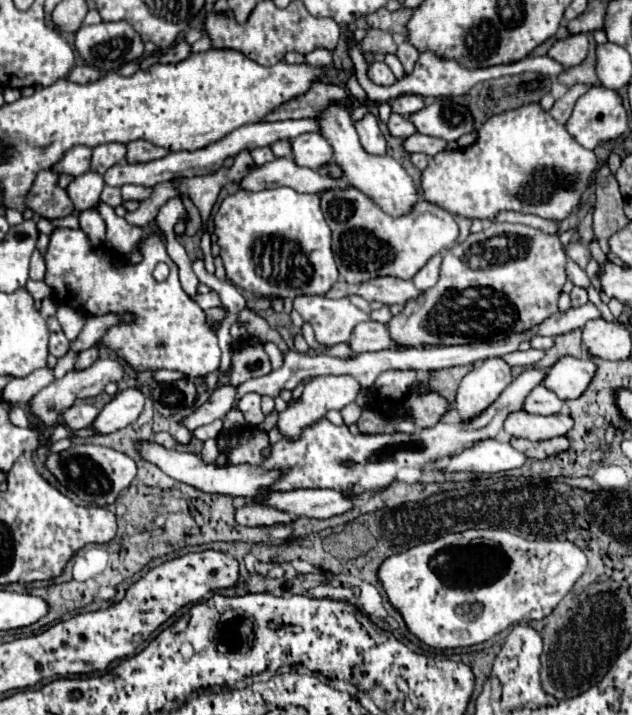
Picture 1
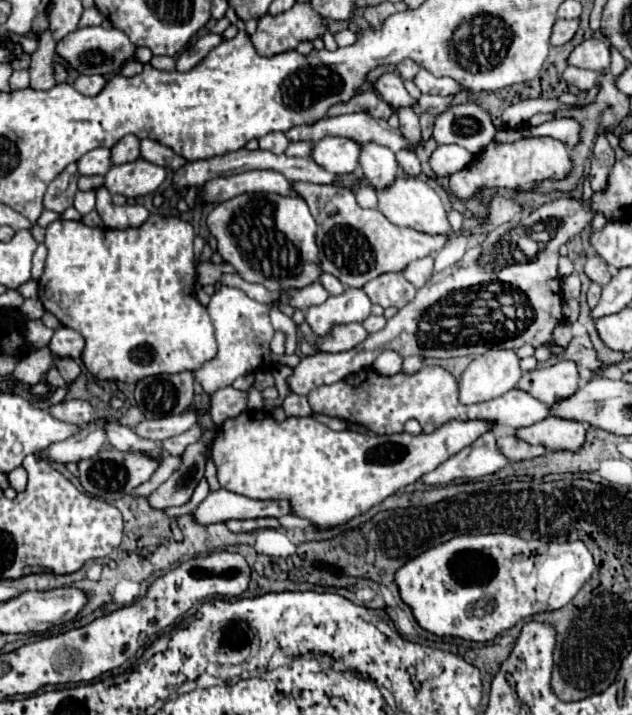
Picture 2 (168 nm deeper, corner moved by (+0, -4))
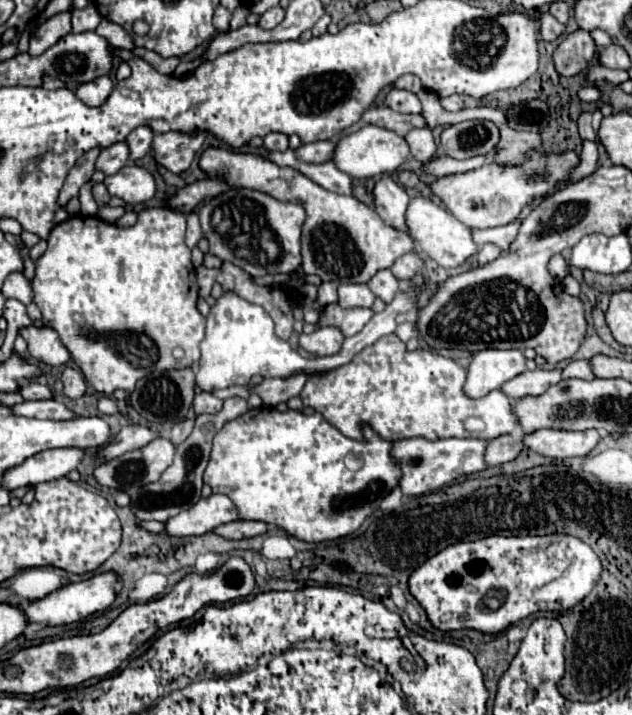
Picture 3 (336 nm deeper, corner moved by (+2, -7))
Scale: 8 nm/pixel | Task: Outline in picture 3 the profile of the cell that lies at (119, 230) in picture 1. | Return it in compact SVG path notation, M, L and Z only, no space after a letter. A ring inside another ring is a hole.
M94 183L92 185L92 195L94 195L94 199L96 199L96 203L102 207L102 205L108 205L108 201L110 201L110 193L106 191L106 187L104 187L104 183Z

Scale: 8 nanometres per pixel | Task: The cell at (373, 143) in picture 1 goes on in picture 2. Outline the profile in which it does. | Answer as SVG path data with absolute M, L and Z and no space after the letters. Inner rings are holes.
M362 144L360 166L362 166L366 180L374 188L390 186L396 178L396 168L398 168L394 152L380 144Z

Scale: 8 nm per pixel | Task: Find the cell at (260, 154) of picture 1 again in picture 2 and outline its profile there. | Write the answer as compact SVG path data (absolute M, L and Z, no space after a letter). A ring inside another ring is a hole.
M270 132L268 136L262 136L258 142L260 142L260 148L276 152L276 154L282 154L288 146L288 140L286 140L284 132Z

